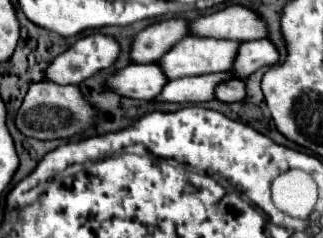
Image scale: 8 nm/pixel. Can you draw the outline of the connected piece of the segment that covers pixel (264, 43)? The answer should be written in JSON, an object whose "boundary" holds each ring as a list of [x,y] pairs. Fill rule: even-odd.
{"boundary":[[[263,38],[263,40],[241,44],[233,70],[237,72],[239,78],[247,78],[255,70],[263,66],[275,66],[277,62],[279,62],[279,50],[269,38]]]}

